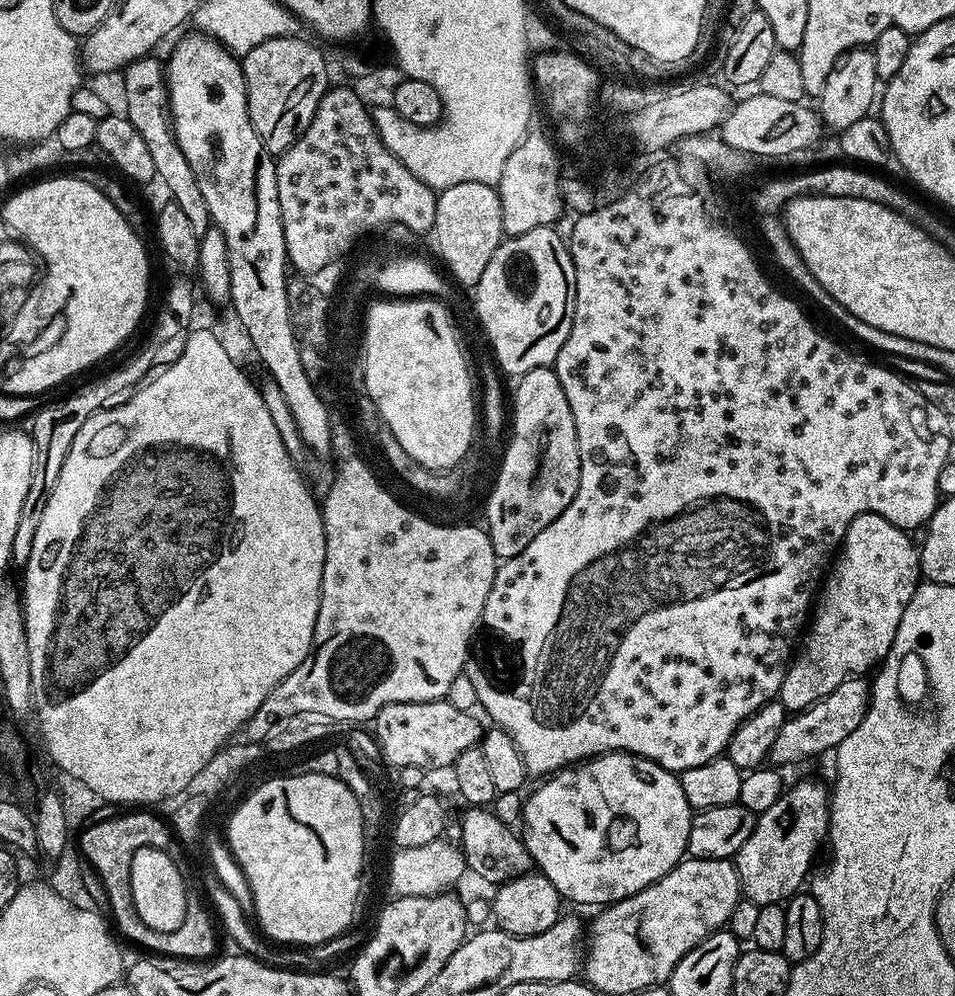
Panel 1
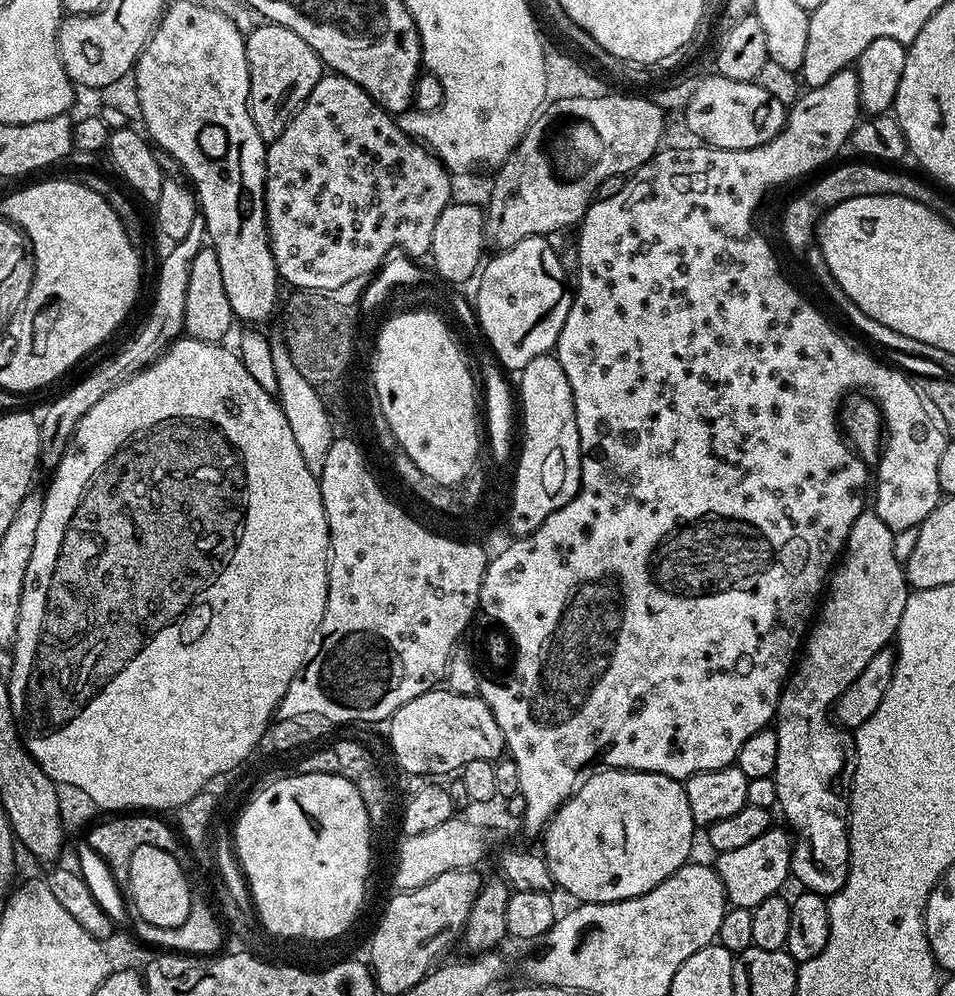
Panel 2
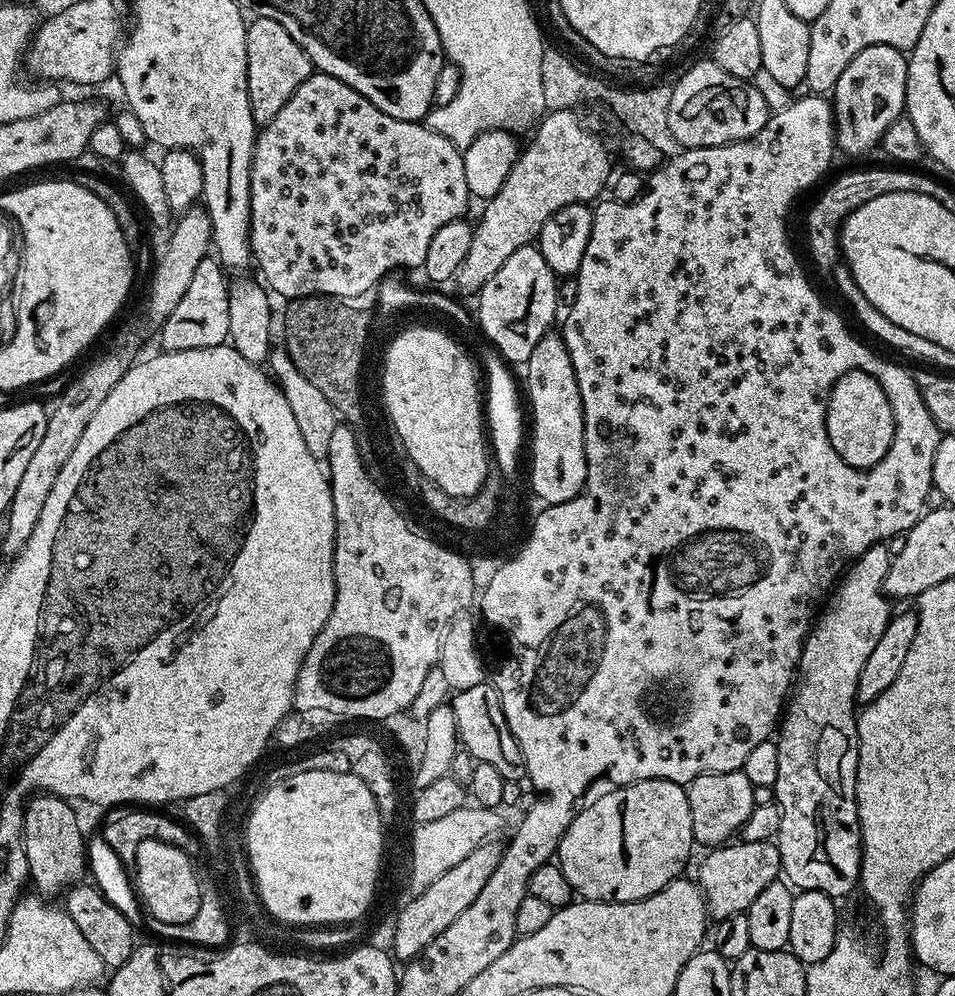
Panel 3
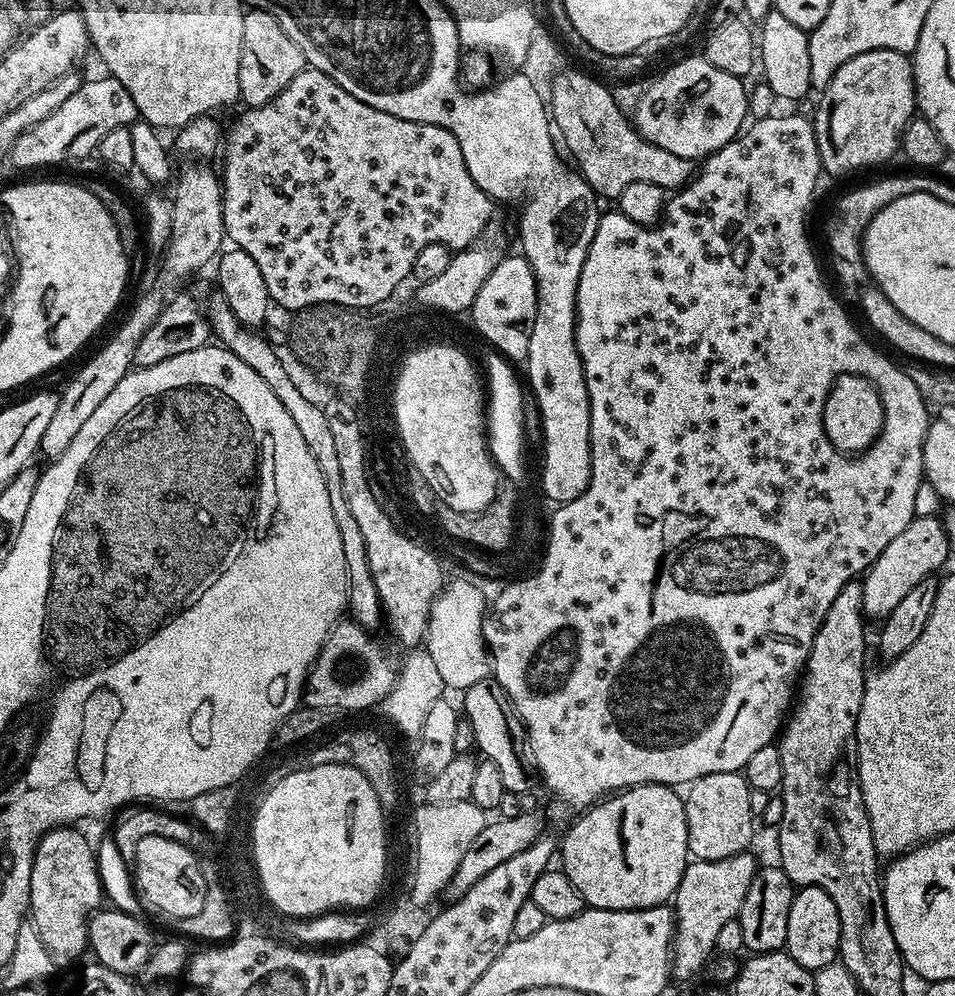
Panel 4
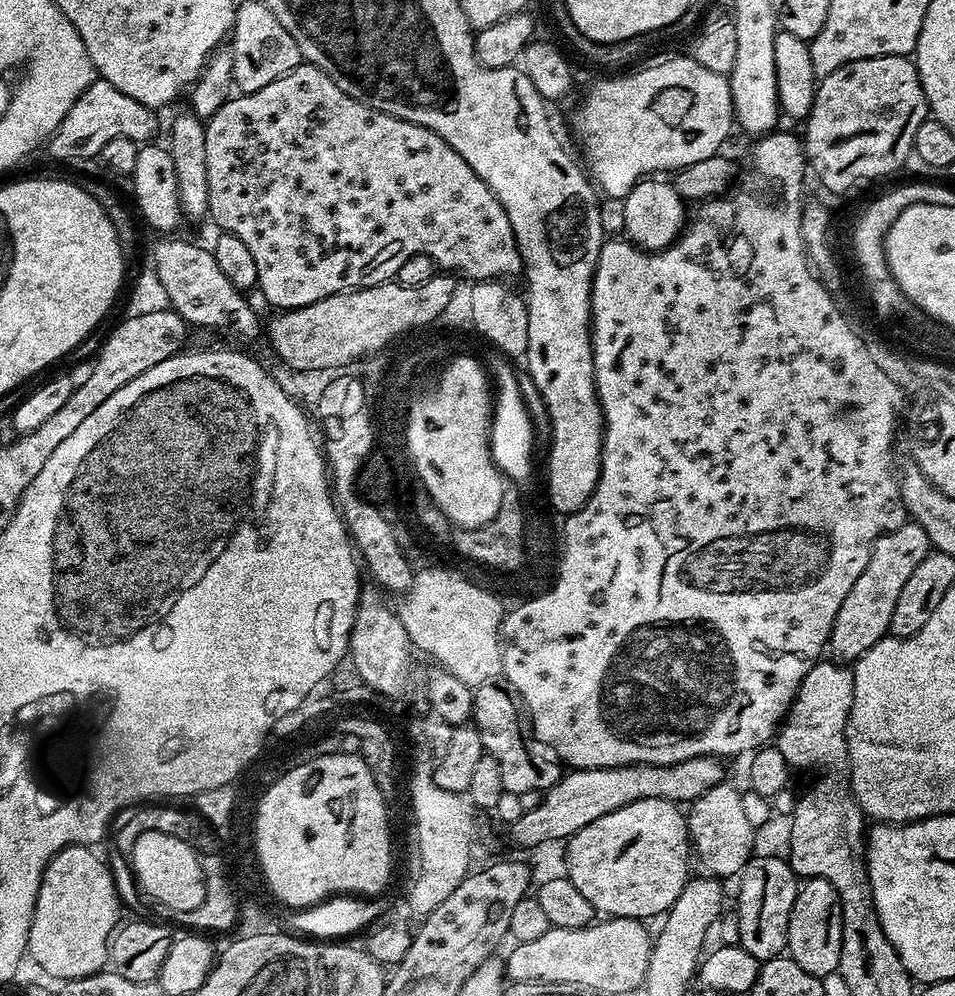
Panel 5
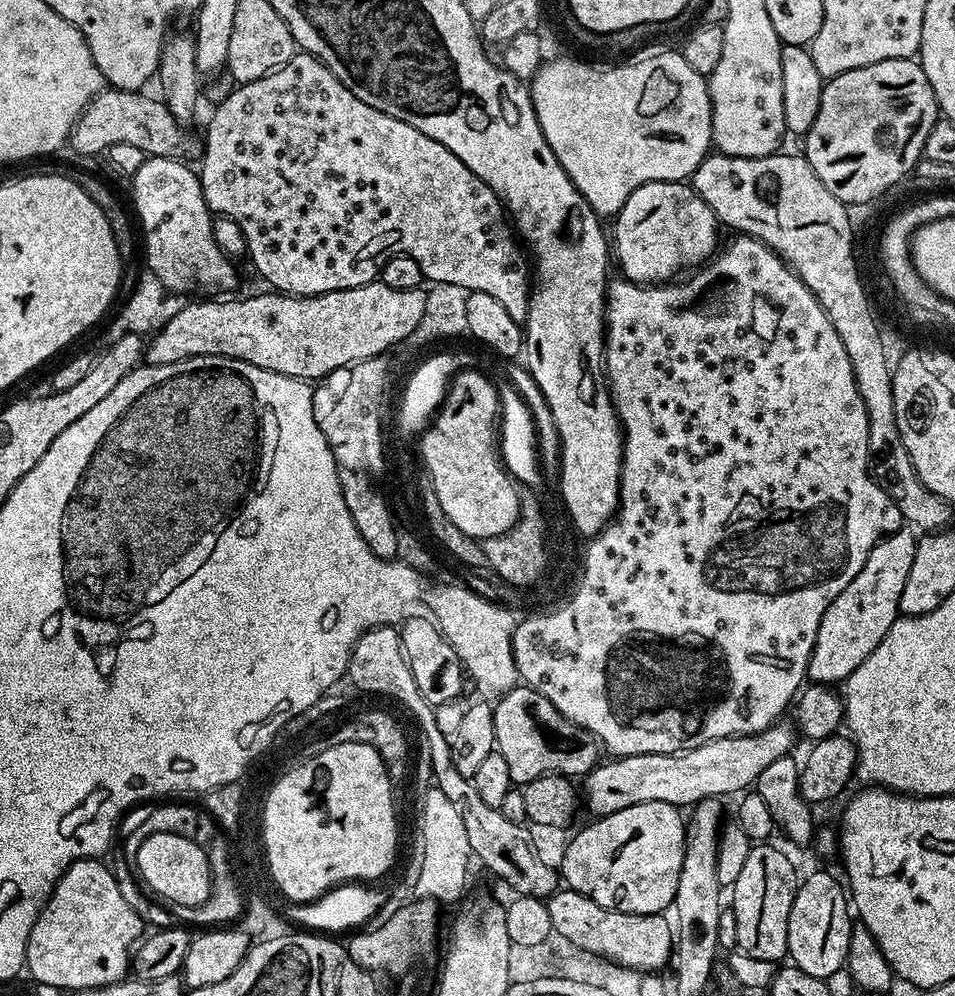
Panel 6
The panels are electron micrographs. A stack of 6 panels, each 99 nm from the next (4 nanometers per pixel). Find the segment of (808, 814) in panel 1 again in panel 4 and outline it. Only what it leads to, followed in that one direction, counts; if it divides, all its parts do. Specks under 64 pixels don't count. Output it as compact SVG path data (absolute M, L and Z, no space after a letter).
M751 851L739 852L730 858L718 858L717 860L693 859L688 869L682 874L682 882L678 882L674 897L674 931L672 933L672 962L670 972L673 977L680 980L688 980L696 976L704 968L704 963L716 952L718 933L726 922L737 919L740 907L746 898L746 890L750 890L750 882L754 878L758 861L752 857Z

